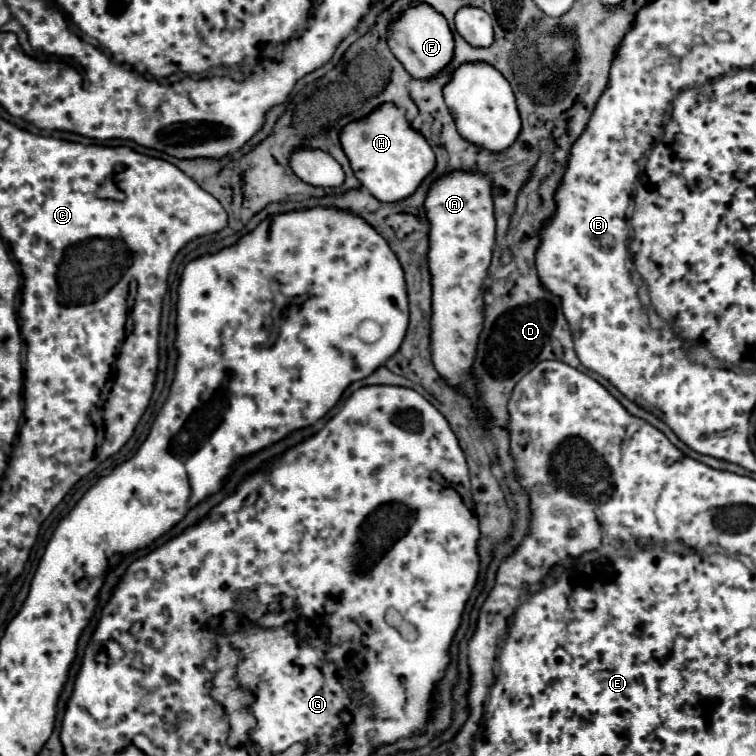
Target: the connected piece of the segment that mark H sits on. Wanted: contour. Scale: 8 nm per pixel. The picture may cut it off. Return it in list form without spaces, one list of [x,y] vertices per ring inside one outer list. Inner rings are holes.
[[[382,104],[366,120],[348,124],[340,140],[356,178],[380,202],[396,202],[412,196],[422,180],[436,168],[436,156],[430,144],[412,130],[404,112],[394,104]]]

